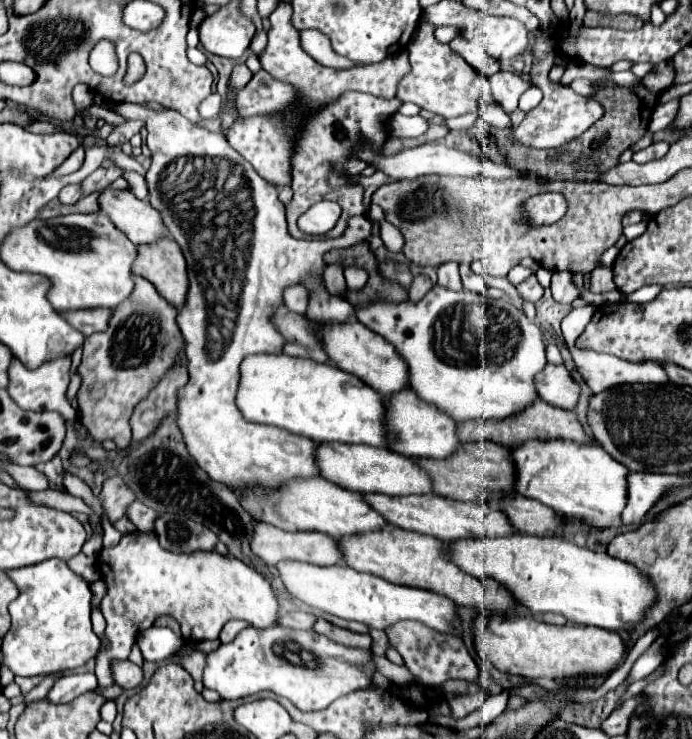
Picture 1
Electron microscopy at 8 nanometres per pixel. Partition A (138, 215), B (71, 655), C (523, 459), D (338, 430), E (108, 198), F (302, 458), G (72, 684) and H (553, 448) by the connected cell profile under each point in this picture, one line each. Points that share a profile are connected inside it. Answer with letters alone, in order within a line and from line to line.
A E
B
C H
D
F
G

